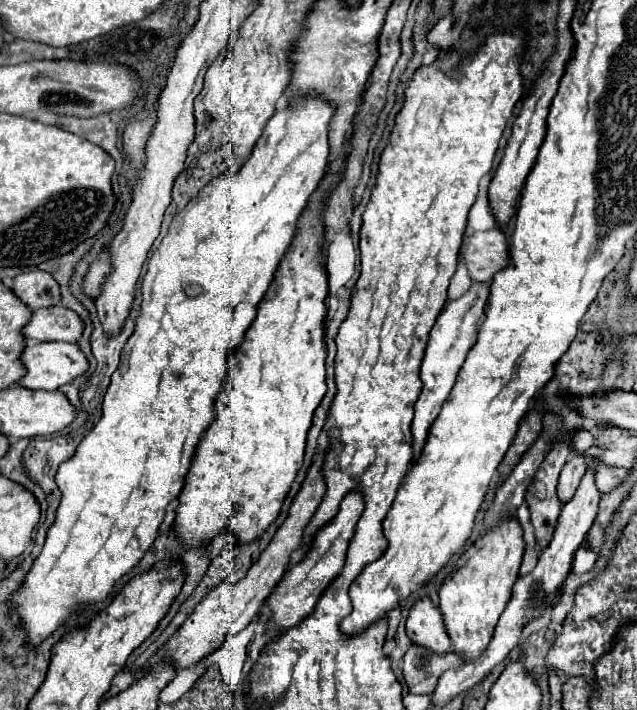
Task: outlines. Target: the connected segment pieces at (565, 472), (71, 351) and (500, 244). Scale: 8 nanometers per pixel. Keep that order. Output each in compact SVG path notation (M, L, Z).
M575 454L561 470L561 476L559 476L559 484L557 484L557 494L561 498L561 502L569 502L579 486L579 480L585 472L585 456L579 456Z
M69 342L29 344L23 362L27 374L19 384L31 390L59 390L89 370L89 360L79 344Z
M499 228L475 232L461 252L469 276L477 282L489 282L509 264L509 242Z

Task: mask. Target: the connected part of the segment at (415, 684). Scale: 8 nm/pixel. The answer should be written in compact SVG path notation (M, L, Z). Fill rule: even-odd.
M411 646L403 656L403 676L411 694L431 694L439 676L451 666L463 664L453 652L435 656L421 646Z

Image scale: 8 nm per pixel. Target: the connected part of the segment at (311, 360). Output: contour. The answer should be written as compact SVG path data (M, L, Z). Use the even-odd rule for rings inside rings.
M343 164L331 176L321 182L321 192L311 196L309 210L303 212L297 226L297 236L293 240L293 250L281 260L275 280L269 286L265 298L259 302L257 318L239 344L235 356L229 360L227 386L215 400L215 422L203 434L199 450L195 452L195 462L185 478L185 488L179 496L175 508L173 530L177 538L187 548L201 548L211 544L213 538L231 530L239 544L249 544L257 540L279 516L283 500L303 464L305 440L311 428L313 414L323 400L325 386L325 358L327 348L323 340L323 318L325 318L325 296L327 296L327 272L321 268L321 210L323 198L331 184L339 180Z

